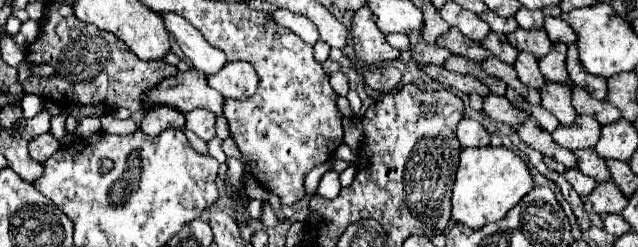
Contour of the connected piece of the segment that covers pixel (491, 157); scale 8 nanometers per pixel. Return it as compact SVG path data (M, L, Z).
M502 145L462 149L452 193L452 219L456 223L468 225L470 229L480 229L486 223L504 219L508 209L512 209L512 205L516 205L516 201L520 201L532 189L534 181L528 167L512 149Z

